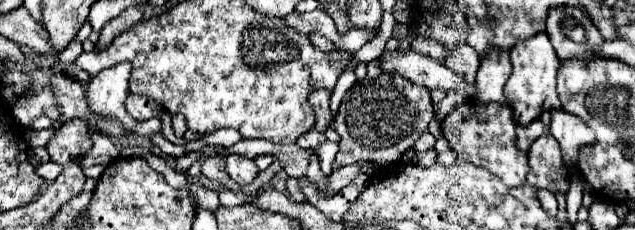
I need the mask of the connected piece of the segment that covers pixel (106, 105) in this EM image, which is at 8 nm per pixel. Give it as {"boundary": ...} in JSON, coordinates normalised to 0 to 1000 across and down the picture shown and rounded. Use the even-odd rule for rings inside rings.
{"boundary":[[[191,270],[178,296],[162,304],[153,330],[146,330],[143,357],[140,357],[140,383],[137,383],[140,461],[146,470],[146,487],[153,504],[184,513],[203,574],[213,574],[225,600],[241,600],[244,583],[257,583],[250,513],[216,530],[197,478],[194,443],[203,409],[203,383],[200,383],[203,313],[206,313],[206,278]]]}

